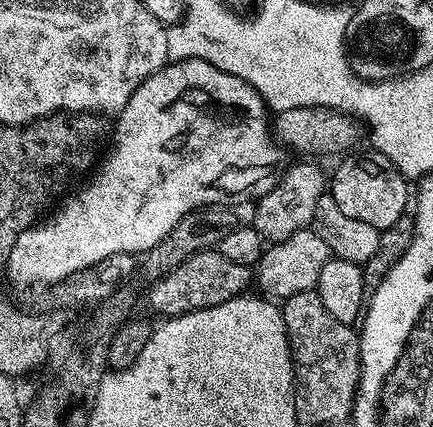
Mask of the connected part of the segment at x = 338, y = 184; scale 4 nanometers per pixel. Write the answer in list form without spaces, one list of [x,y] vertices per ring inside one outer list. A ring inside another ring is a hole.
[[[376,151],[368,152],[362,157],[345,155],[338,160],[342,161],[331,173],[331,196],[350,219],[360,219],[362,223],[383,230],[406,216],[408,209],[405,208],[411,205],[411,185],[385,156]]]

